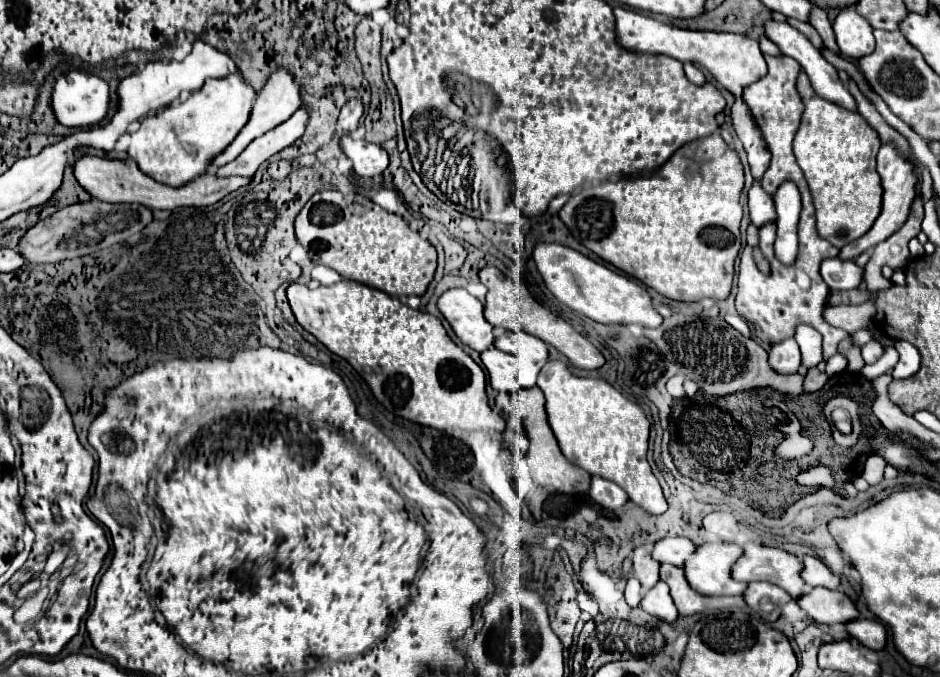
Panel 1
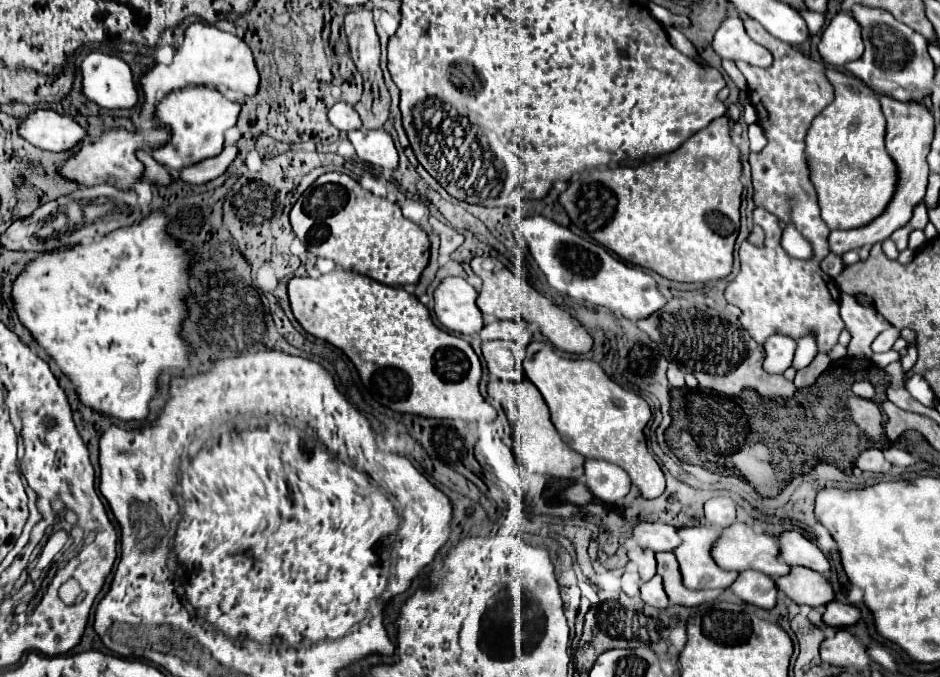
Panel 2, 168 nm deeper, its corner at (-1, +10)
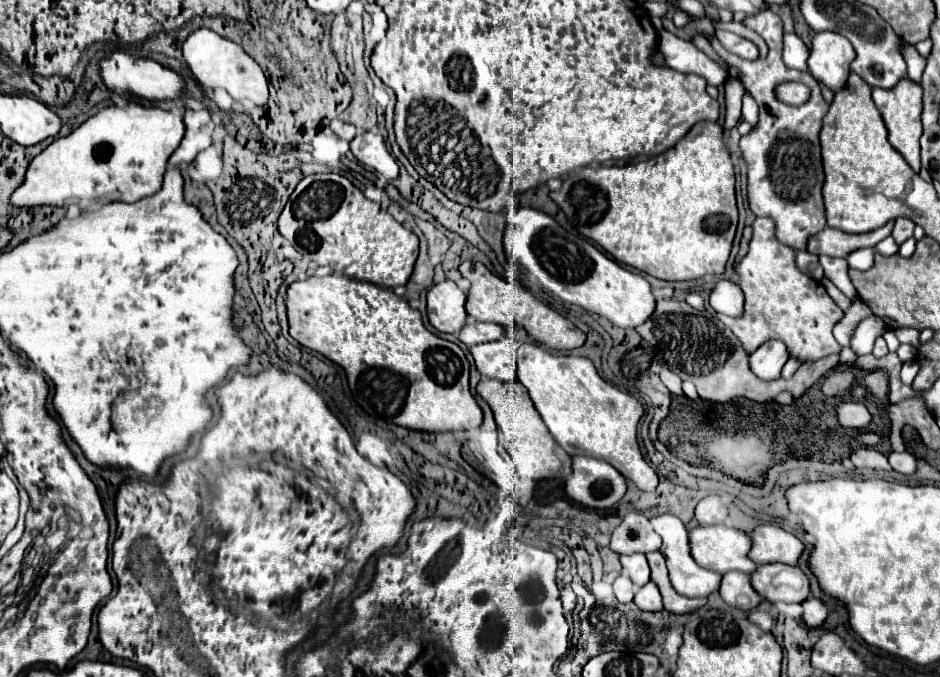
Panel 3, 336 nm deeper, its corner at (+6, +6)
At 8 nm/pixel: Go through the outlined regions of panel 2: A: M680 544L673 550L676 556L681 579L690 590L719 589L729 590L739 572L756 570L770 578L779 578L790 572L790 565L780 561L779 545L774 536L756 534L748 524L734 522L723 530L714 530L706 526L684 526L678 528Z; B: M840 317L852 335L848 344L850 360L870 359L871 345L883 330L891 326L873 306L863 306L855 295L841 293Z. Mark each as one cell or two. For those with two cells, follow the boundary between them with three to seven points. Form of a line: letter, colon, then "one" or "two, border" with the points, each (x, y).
A: two, border (720, 532), (713, 541), (710, 555), (723, 569), (734, 570), (737, 573)
B: one

